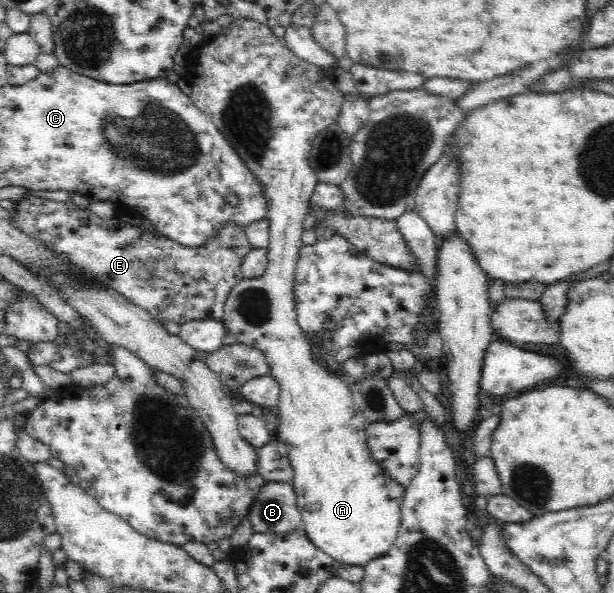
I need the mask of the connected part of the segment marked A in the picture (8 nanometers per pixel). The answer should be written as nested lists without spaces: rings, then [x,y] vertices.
[[[246,18],[235,19],[232,24],[223,28],[222,31],[213,37],[210,42],[207,42],[206,45],[200,44],[194,48],[187,59],[183,77],[184,82],[192,89],[190,97],[193,104],[201,110],[223,134],[225,134],[224,137],[227,138],[229,144],[237,150],[237,154],[241,157],[245,166],[257,177],[258,182],[260,182],[264,188],[264,193],[270,200],[268,206],[269,210],[266,216],[270,224],[269,244],[266,248],[268,250],[269,259],[267,270],[260,278],[244,278],[241,284],[237,284],[237,286],[233,288],[231,294],[229,294],[229,300],[227,300],[225,304],[225,316],[221,322],[226,326],[227,332],[235,335],[238,343],[258,349],[260,352],[267,355],[270,374],[279,383],[280,393],[277,405],[277,410],[279,410],[279,425],[277,427],[277,436],[279,436],[279,441],[285,443],[286,449],[288,450],[288,459],[293,471],[291,486],[293,487],[297,506],[302,516],[302,528],[307,538],[324,554],[333,558],[337,566],[349,565],[364,567],[371,562],[371,560],[384,556],[388,552],[387,550],[389,550],[396,541],[402,523],[400,506],[403,500],[405,487],[391,478],[370,454],[366,435],[367,425],[364,422],[362,413],[357,409],[357,406],[355,406],[349,394],[350,384],[341,381],[341,379],[335,377],[335,375],[329,373],[329,371],[323,369],[323,367],[317,365],[317,363],[313,361],[310,345],[306,342],[306,336],[304,336],[301,327],[297,325],[293,297],[295,264],[297,264],[297,252],[299,252],[299,248],[301,248],[302,234],[304,231],[301,224],[303,224],[303,220],[305,216],[307,216],[307,202],[309,202],[315,187],[319,183],[317,175],[310,165],[312,140],[322,130],[338,122],[341,107],[344,103],[344,94],[333,85],[334,81],[331,77],[331,71],[317,67],[315,64],[311,64],[305,60],[298,59],[295,54],[289,50],[289,47],[287,47],[285,39],[273,35],[270,27]]]

